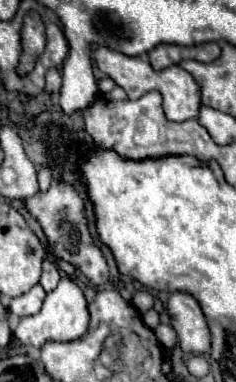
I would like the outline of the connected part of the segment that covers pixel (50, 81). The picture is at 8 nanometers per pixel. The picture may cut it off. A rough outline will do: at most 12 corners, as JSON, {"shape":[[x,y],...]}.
{"shape":[[48,69],[46,91],[60,91],[60,73],[58,69]]}

